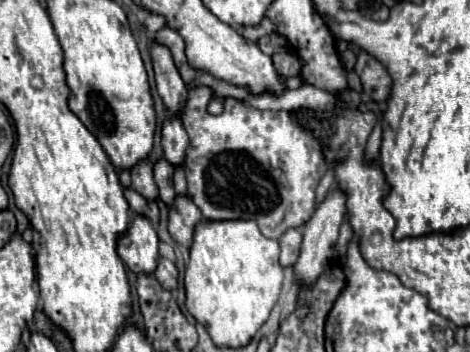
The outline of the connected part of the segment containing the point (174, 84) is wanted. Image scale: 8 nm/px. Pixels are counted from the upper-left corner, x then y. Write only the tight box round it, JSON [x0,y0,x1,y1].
[150,41,186,115]

